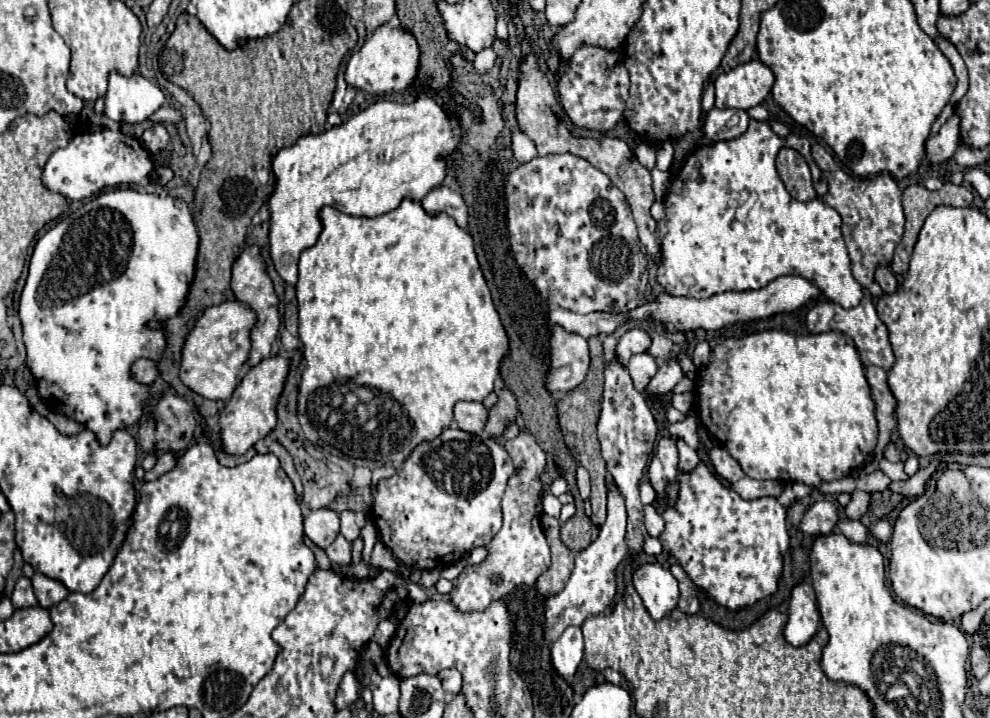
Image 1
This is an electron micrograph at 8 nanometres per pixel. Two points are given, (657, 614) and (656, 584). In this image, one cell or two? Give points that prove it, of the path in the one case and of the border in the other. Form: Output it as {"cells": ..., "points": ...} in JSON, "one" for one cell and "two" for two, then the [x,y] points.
{"cells":"one","points":[[658,611]]}

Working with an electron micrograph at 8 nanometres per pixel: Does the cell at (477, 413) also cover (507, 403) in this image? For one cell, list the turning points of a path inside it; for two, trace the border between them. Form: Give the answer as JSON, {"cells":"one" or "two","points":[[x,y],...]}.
{"cells":"two","points":[[484,434],[485,425],[488,421],[489,409]]}

